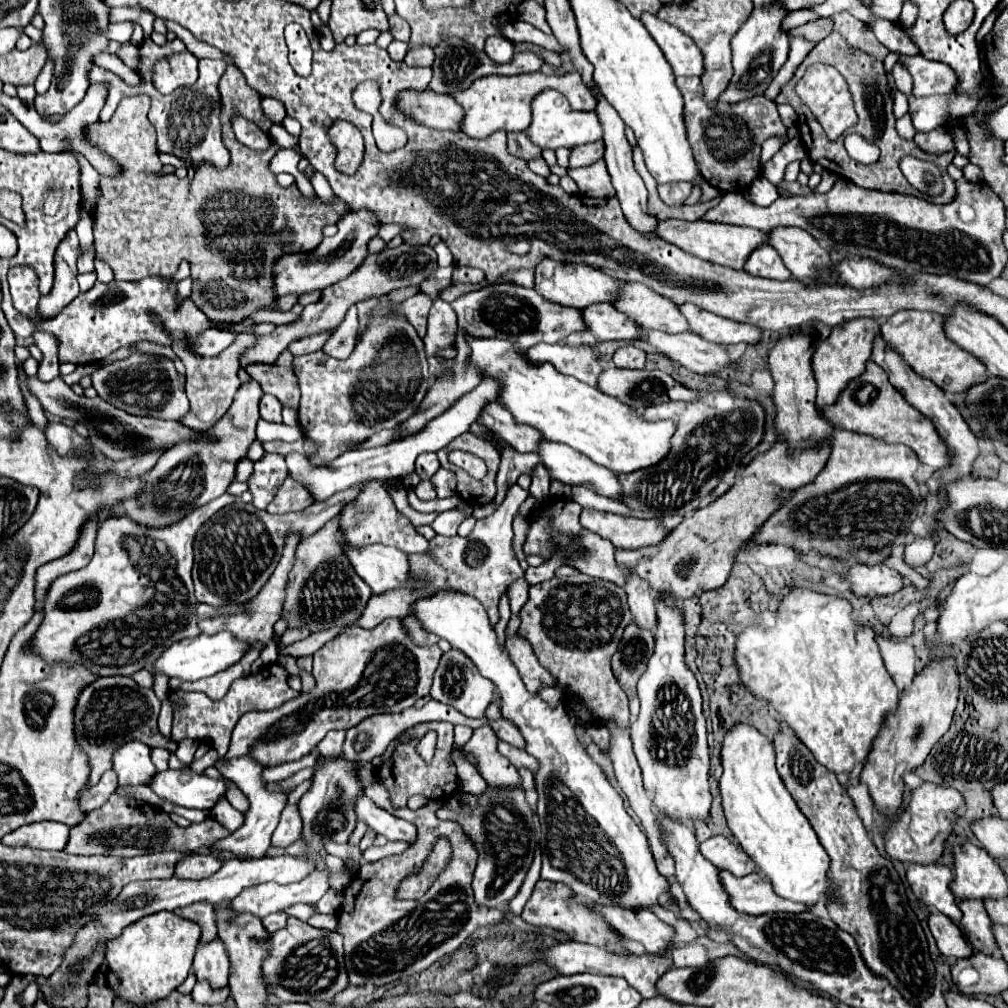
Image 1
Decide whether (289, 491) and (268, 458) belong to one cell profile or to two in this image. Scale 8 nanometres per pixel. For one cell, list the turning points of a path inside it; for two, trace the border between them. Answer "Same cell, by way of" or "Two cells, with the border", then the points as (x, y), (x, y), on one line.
Two cells, with the border (266, 510), (267, 505), (271, 503), (273, 497), (275, 497), (275, 495), (277, 494), (279, 487), (283, 485), (285, 479), (288, 478), (289, 475)

